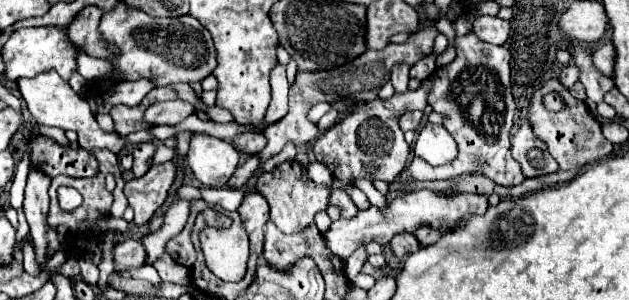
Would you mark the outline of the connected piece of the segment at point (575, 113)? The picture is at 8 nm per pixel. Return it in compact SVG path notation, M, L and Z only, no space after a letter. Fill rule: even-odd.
M555 78L549 80L543 88L535 90L531 104L529 104L529 118L533 118L533 130L539 138L543 138L549 146L551 156L557 160L559 170L575 170L575 168L583 168L587 164L591 164L593 160L599 160L607 154L613 152L613 144L601 134L601 124L597 122L597 118L589 112L589 108L585 106L585 102L573 98L569 94L567 88L563 88ZM555 92L563 98L565 106L559 112L551 112L543 106L543 96Z

